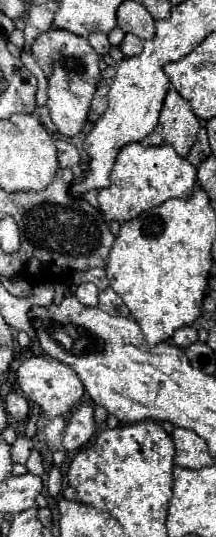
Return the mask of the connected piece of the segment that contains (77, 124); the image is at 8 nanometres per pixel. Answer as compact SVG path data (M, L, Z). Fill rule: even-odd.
M49 29L41 33L39 39L33 43L31 51L49 79L47 107L51 111L51 121L55 123L61 135L77 135L83 129L83 123L87 121L87 111L99 83L101 57L97 55L97 51L93 51L93 47L89 47L89 41L85 37L79 37L63 29Z

